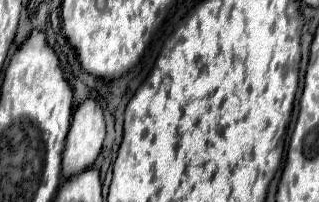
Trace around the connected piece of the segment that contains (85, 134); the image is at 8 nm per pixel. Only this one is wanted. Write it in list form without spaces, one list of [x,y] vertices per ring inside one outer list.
[[[85,100],[77,106],[67,134],[67,144],[63,152],[61,176],[67,180],[83,170],[87,170],[101,152],[105,140],[105,118],[103,108],[97,100]]]

